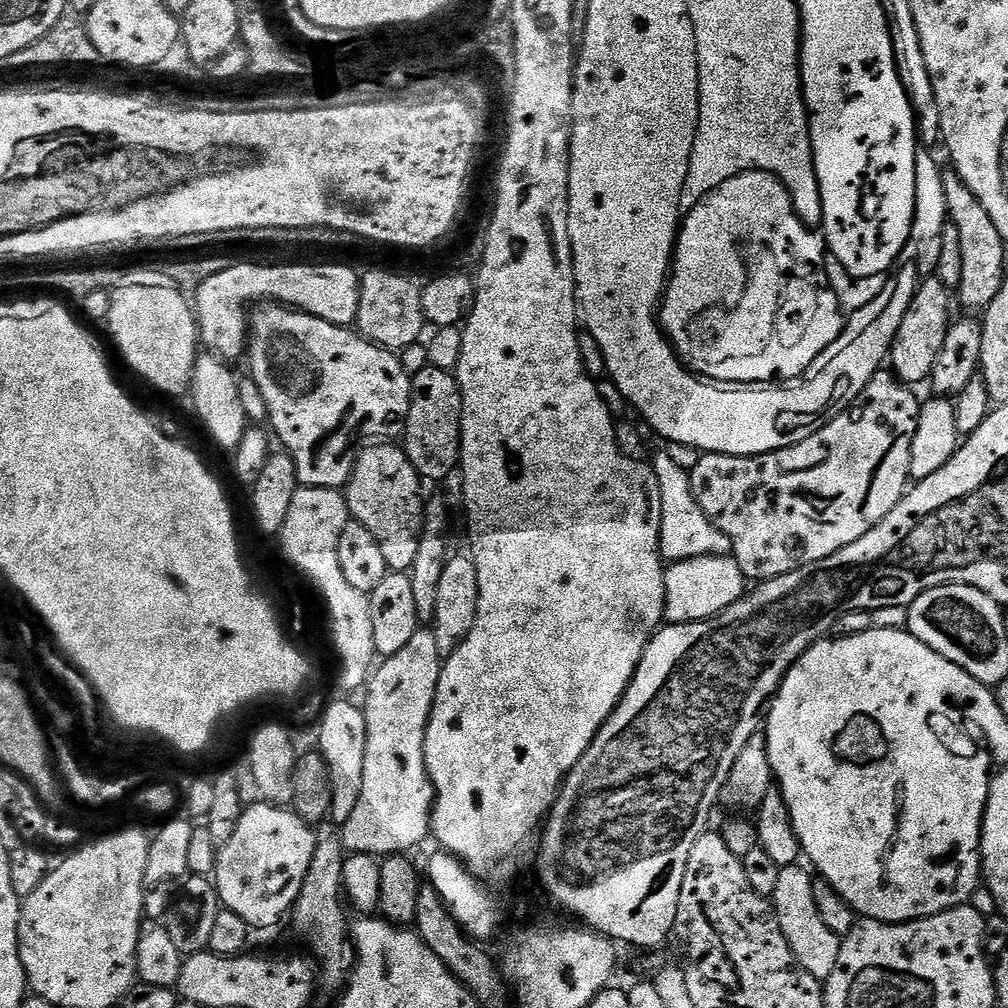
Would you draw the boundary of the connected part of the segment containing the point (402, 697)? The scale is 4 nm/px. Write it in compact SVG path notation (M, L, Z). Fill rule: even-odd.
M428 626L421 627L414 638L410 638L410 642L398 650L398 654L387 657L381 664L384 665L381 668L379 665L371 673L363 693L362 707L368 738L366 762L362 766L362 788L354 812L342 827L344 847L349 853L364 853L375 858L411 853L415 844L422 843L430 836L430 817L436 790L428 778L428 767L424 761L424 739L442 667L440 644Z

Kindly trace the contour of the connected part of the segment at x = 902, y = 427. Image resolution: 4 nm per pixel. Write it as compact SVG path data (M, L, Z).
M881 370L870 378L869 384L858 394L856 400L848 405L845 412L838 414L830 423L822 426L822 430L810 434L810 438L806 438L794 446L786 446L782 450L774 450L761 456L723 456L717 452L709 452L699 457L700 461L696 464L696 472L694 468L691 473L692 482L696 486L705 484L708 487L708 496L701 495L699 497L700 509L708 515L714 526L718 526L718 530L722 530L722 534L726 534L731 555L735 559L737 568L744 575L745 581L773 580L782 574L790 574L802 566L822 562L826 558L830 558L830 554L850 546L850 542L858 542L858 538L862 538L862 534L866 534L874 526L878 526L882 522L882 518L886 518L886 514L890 514L890 510L894 510L894 506L898 506L898 502L904 497L910 484L910 446L914 442L914 434L918 430L918 417L922 403L921 397L916 397L912 392L915 391L909 385L897 380L891 371Z

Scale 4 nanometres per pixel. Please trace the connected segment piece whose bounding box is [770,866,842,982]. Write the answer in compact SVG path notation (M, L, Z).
M781 867L777 889L770 897L770 903L776 909L780 929L794 954L797 965L806 969L815 980L828 982L834 974L834 966L838 966L842 940L822 922L821 916L818 915L818 906L814 906L813 873L807 867L804 867L805 869L800 867Z

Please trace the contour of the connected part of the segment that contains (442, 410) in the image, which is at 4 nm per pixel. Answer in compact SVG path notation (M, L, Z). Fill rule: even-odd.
M429 366L412 377L410 414L402 427L402 451L425 481L444 480L451 472L457 471L460 463L460 412L463 408L460 383L451 371Z

